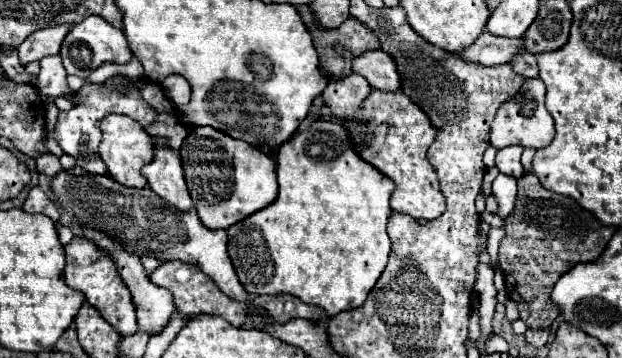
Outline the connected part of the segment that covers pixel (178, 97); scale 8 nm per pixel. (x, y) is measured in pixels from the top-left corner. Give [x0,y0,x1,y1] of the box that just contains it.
[162,76,190,106]

